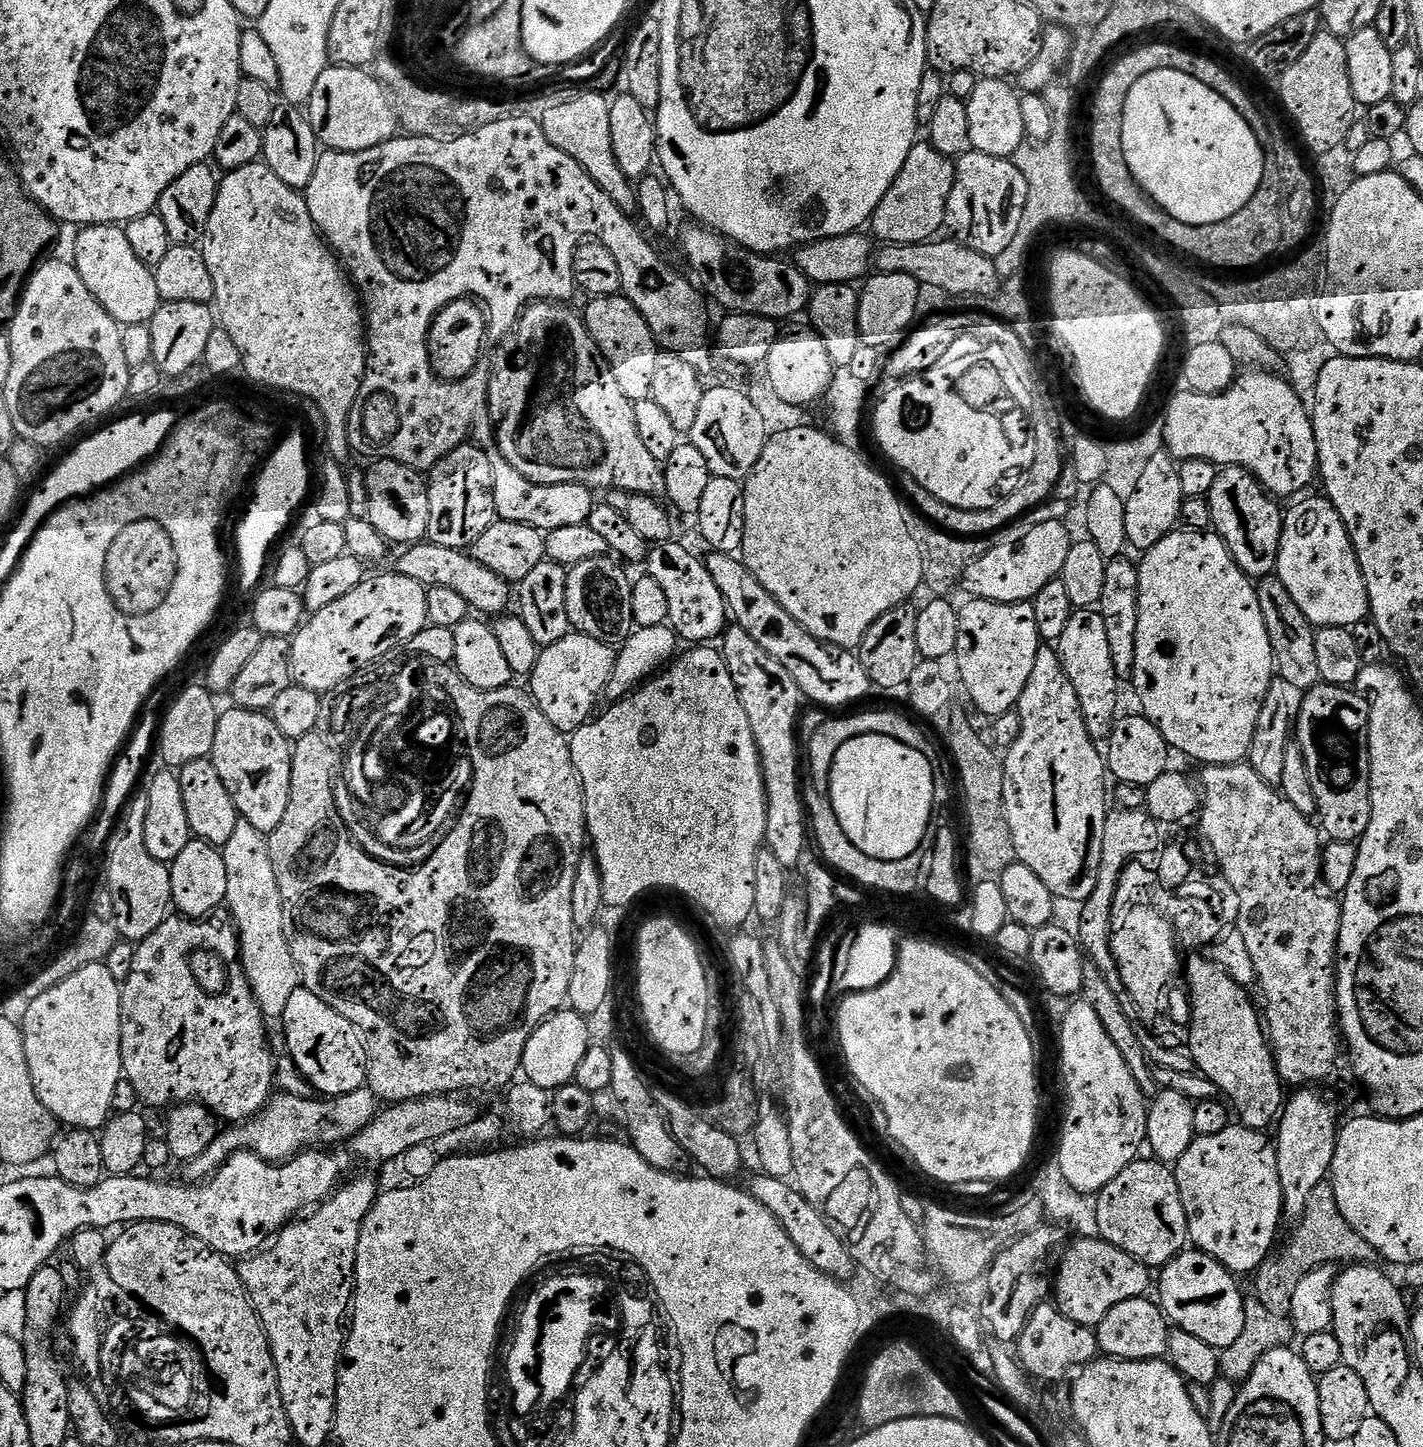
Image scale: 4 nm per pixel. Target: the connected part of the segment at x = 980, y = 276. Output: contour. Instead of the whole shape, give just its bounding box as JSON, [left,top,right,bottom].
[874,239,998,296]

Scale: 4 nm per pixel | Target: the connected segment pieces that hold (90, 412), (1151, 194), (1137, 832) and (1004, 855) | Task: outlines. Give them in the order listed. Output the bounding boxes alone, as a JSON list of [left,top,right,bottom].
[[2,259,133,446],[1122,70,1265,226],[1078,807,1161,985],[948,710,1017,881]]

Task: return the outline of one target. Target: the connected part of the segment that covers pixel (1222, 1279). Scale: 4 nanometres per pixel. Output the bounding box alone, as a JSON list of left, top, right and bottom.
[1158,1250,1245,1350]

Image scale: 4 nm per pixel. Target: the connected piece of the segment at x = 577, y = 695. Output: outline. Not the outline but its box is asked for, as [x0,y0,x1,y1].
[528,632,616,735]

